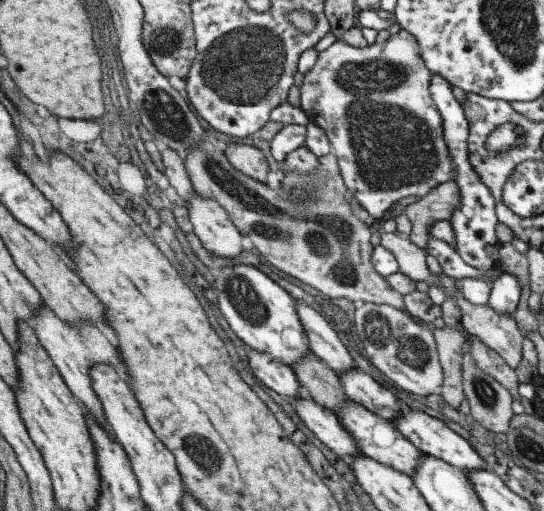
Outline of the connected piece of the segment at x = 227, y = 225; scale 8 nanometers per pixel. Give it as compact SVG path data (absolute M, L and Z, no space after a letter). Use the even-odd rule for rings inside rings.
M196 193L195 197L185 202L186 208L188 208L188 216L190 216L190 222L194 226L194 232L196 236L200 238L203 246L206 246L212 254L219 256L220 258L236 258L244 252L242 248L242 234L238 231L238 228L234 226L228 213L220 206L219 202L214 199L205 199L202 195Z

